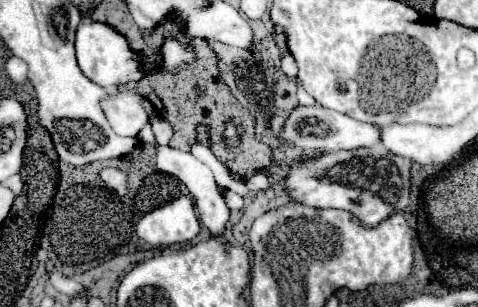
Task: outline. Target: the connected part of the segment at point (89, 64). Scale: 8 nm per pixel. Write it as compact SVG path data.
M90 18L82 20L76 30L76 58L80 70L102 88L118 88L128 82L140 82L150 74L150 70L144 66L142 54L130 48L130 42L124 34L108 24L94 22Z

